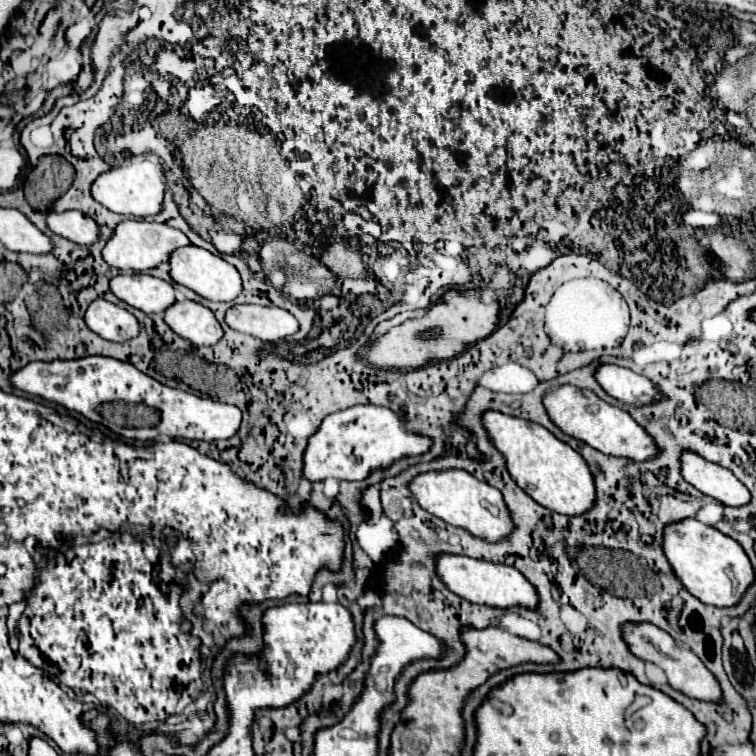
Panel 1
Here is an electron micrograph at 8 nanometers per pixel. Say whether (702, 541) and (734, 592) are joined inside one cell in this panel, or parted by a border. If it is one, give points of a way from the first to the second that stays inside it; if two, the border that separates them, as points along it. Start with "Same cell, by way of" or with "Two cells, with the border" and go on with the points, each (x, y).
Same cell, by way of (728, 599)

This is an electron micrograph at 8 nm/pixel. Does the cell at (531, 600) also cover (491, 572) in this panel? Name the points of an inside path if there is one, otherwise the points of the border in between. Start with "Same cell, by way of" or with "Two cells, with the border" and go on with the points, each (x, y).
Same cell, by way of (512, 582)

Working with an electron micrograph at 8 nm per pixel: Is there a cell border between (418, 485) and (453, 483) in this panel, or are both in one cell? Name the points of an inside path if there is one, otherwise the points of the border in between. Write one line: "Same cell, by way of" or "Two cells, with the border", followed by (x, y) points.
Same cell, by way of (435, 481)

